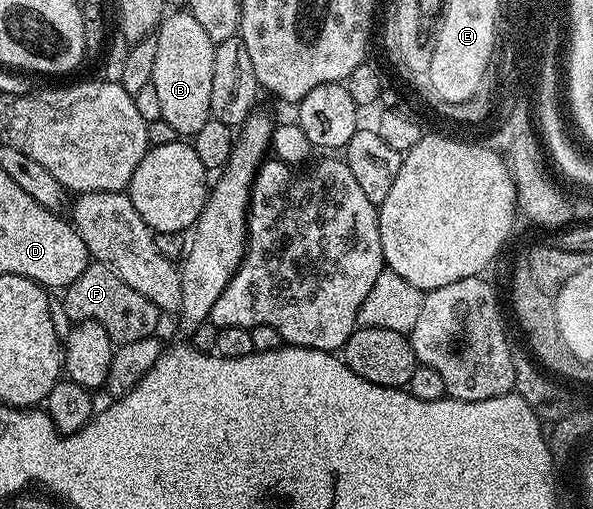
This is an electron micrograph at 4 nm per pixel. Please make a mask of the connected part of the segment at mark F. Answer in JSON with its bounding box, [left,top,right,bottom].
[62,263,162,345]

